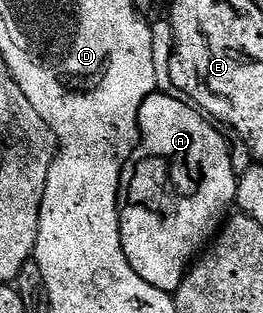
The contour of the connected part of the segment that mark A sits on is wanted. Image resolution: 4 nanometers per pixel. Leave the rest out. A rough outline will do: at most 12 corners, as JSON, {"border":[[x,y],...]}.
{"border":[[143,100],[121,253],[173,294],[237,201],[214,123]]}

